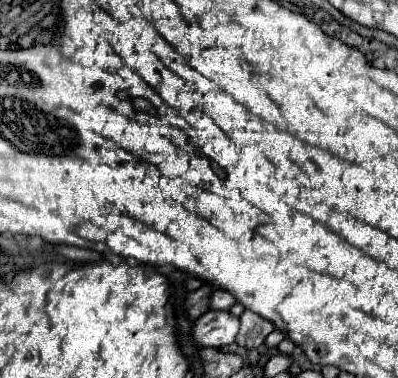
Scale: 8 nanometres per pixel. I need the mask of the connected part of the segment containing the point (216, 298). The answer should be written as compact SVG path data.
M216 289L210 295L210 309L230 309L234 303L236 303L236 299L228 291Z

